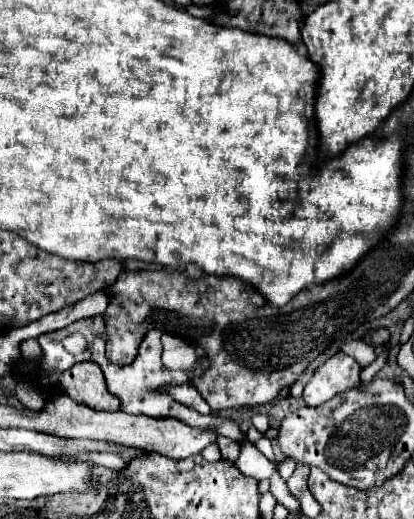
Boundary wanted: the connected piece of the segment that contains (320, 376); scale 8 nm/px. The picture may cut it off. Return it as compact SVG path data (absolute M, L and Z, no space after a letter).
M339 351L317 367L311 381L305 385L303 399L309 407L317 407L347 389L359 387L359 383L361 365L353 357Z

